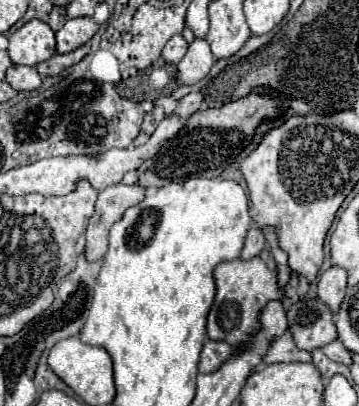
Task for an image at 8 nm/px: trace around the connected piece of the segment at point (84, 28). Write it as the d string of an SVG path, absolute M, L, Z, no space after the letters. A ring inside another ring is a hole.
M94 18L66 20L66 24L56 32L56 42L58 42L56 52L66 54L66 52L80 48L82 44L90 42L90 38L96 34L96 30L98 30L98 24L94 22Z

